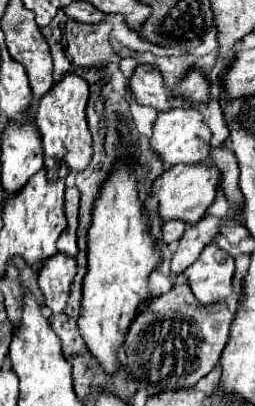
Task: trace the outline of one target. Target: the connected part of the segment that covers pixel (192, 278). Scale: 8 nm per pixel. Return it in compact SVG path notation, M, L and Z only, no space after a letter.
M208 244L200 258L184 270L184 276L200 304L224 300L232 292L234 258L216 244Z

